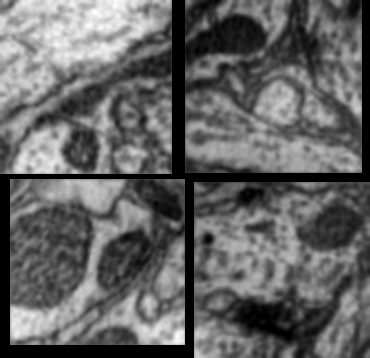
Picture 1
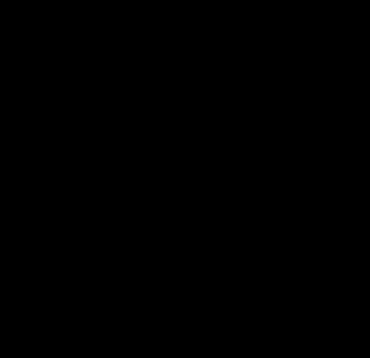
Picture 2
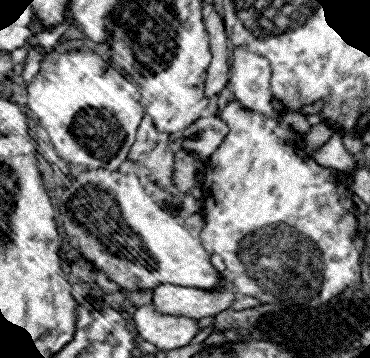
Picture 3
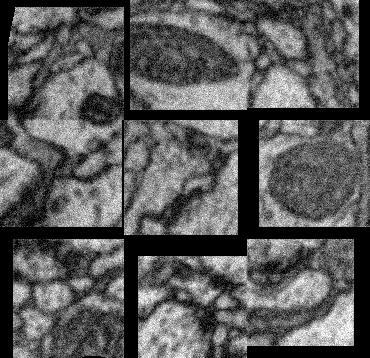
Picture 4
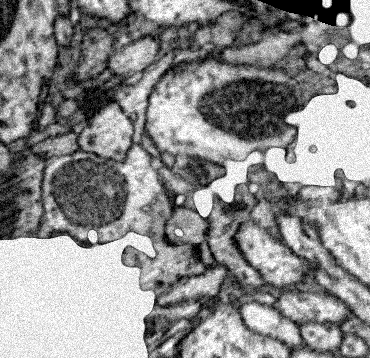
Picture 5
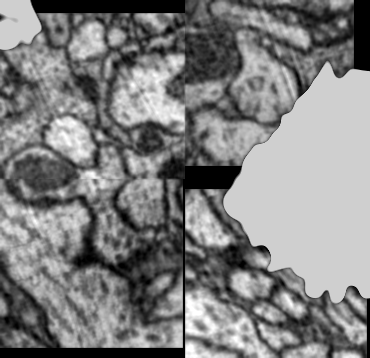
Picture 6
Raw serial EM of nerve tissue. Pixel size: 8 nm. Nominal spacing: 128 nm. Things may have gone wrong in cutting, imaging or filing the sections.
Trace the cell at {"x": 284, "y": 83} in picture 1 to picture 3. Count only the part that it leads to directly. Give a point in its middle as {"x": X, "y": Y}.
{"x": 195, "y": 301}

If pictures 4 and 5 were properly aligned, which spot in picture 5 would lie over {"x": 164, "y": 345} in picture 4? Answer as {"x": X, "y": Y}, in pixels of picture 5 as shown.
{"x": 218, "y": 357}

